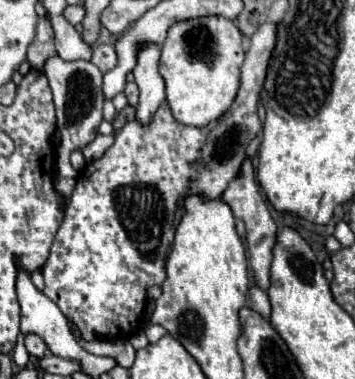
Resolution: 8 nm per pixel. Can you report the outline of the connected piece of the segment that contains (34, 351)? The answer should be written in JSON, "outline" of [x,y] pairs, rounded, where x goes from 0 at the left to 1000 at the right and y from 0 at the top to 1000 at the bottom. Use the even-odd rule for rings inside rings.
{"outline":[[[76,881],[70,887],[70,918],[76,918],[76,929],[82,929],[82,939],[87,945],[127,945],[132,934],[138,934],[138,923],[132,923],[132,908],[121,902],[121,892],[115,887],[104,887],[104,881]]]}

